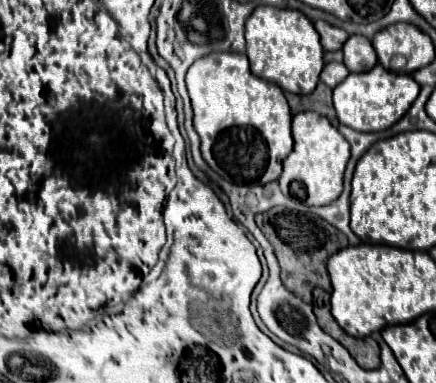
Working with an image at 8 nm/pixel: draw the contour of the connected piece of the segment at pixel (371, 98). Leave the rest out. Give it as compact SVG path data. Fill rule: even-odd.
M376 64L368 72L348 74L348 78L334 88L334 108L342 124L360 132L378 132L398 122L408 112L418 94L420 86L410 74L390 72Z

